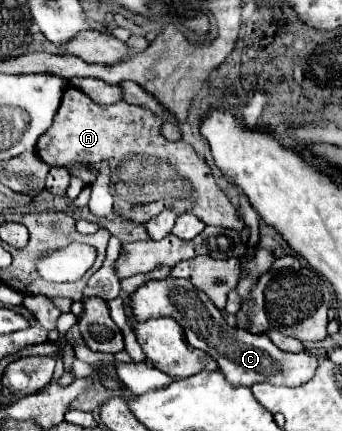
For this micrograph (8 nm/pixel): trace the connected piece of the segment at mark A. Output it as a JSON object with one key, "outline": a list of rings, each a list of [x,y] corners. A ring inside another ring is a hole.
{"outline":[[[65,87],[63,91],[63,99],[59,105],[59,111],[55,113],[53,125],[47,129],[47,133],[43,133],[37,141],[37,157],[47,163],[49,167],[67,167],[67,165],[91,165],[93,169],[99,171],[101,163],[107,161],[111,167],[111,195],[115,197],[113,203],[113,213],[121,215],[123,219],[133,221],[135,225],[143,225],[149,219],[153,219],[161,207],[173,207],[177,215],[181,213],[191,213],[195,217],[199,217],[205,225],[219,225],[225,229],[233,229],[233,231],[241,231],[243,229],[243,221],[237,215],[237,209],[231,205],[231,201],[225,197],[225,193],[215,185],[215,179],[211,175],[209,165],[195,153],[195,149],[185,143],[185,141],[167,141],[161,135],[161,125],[163,119],[159,115],[155,115],[151,109],[147,107],[139,107],[139,105],[131,105],[125,101],[113,103],[113,105],[97,105],[91,99],[87,99],[87,95],[75,87]],[[137,155],[145,157],[147,163],[135,163]]]}

